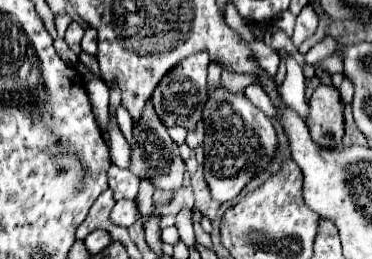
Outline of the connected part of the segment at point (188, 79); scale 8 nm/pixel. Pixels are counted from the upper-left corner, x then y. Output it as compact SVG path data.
M193 54L179 62L165 78L159 82L157 90L153 92L153 106L157 116L165 126L183 126L185 130L195 130L197 122L201 120L201 110L207 100L207 54Z

